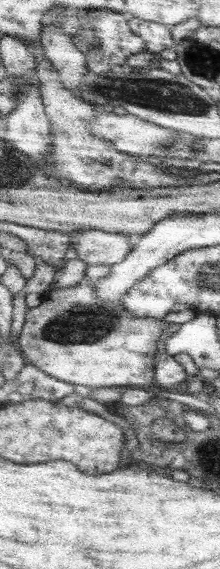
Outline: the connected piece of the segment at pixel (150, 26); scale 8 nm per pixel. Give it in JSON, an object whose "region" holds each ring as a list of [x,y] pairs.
{"region":[[[129,17],[128,23],[135,34],[144,38],[149,53],[159,54],[163,50],[175,49],[171,27],[156,22],[144,21],[137,17]]]}

